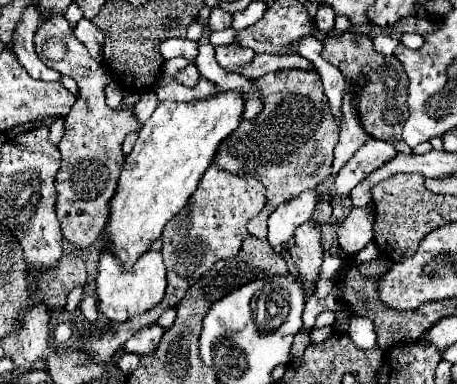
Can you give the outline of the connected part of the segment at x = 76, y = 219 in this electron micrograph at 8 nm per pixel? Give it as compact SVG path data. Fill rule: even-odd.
M50 17L40 27L40 39L36 39L36 53L46 63L48 59L42 55L42 47L52 37L64 41L66 45L66 55L58 63L54 63L54 69L64 75L70 75L80 87L80 99L74 109L70 109L70 113L66 115L66 133L58 145L62 153L62 165L56 173L58 199L54 205L56 217L62 227L62 239L80 251L88 249L104 229L104 213L108 213L108 201L116 191L116 181L124 165L124 137L128 133L138 133L142 129L142 123L136 119L132 109L134 107L114 111L106 105L104 85L110 83L110 75L106 67L94 61L86 47L74 37L72 27L64 17Z

